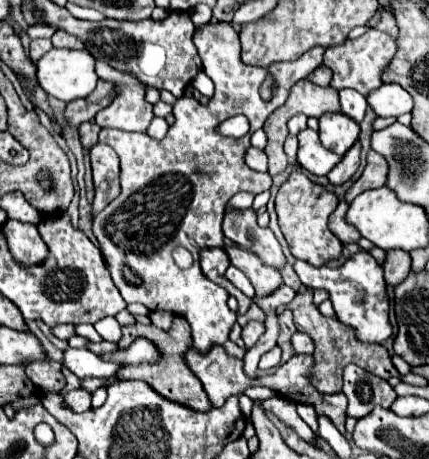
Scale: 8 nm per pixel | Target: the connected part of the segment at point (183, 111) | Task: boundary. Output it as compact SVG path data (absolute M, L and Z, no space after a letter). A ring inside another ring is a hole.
M229 22L205 24L203 28L199 28L195 32L193 42L203 60L203 72L215 84L213 98L210 99L207 106L199 104L192 96L183 96L178 99L173 104L175 124L169 128L169 134L165 136L165 140L153 140L147 134L123 132L123 130L113 130L113 128L103 128L99 132L99 142L109 144L121 158L121 170L123 170L121 188L123 190L121 190L119 198L115 198L103 212L97 214L97 218L93 218L93 234L99 242L99 248L103 252L107 268L111 272L111 278L113 278L115 286L119 288L121 296L125 298L125 302L141 302L149 310L173 310L173 314L187 318L193 332L201 332L201 336L219 336L219 344L223 344L229 338L229 330L233 326L235 312L231 312L227 306L227 298L229 298L227 290L223 290L215 282L207 280L207 276L203 276L201 266L199 266L199 250L209 248L209 246L223 246L225 236L221 230L221 222L223 222L225 204L233 194L237 194L241 190L259 194L259 192L271 188L271 182L273 182L271 174L251 170L245 164L245 152L251 146L249 138L257 128L261 128L265 124L265 120L269 118L269 114L275 108L285 104L291 86L295 82L299 82L301 78L307 78L323 62L325 48L315 46L309 52L305 52L301 58L297 58L295 62L277 62L277 64L271 64L269 68L255 68L255 66L247 66L245 62L239 60L241 58L239 34L233 30L233 26ZM269 74L279 74L279 86L273 88L271 100L263 100L259 90ZM235 114L243 114L249 118L249 124L251 124L249 134L245 134L243 138L237 138L237 140L217 134L215 126ZM175 246L183 246L193 254L195 262L191 268L181 270L175 264L175 260L171 256Z

